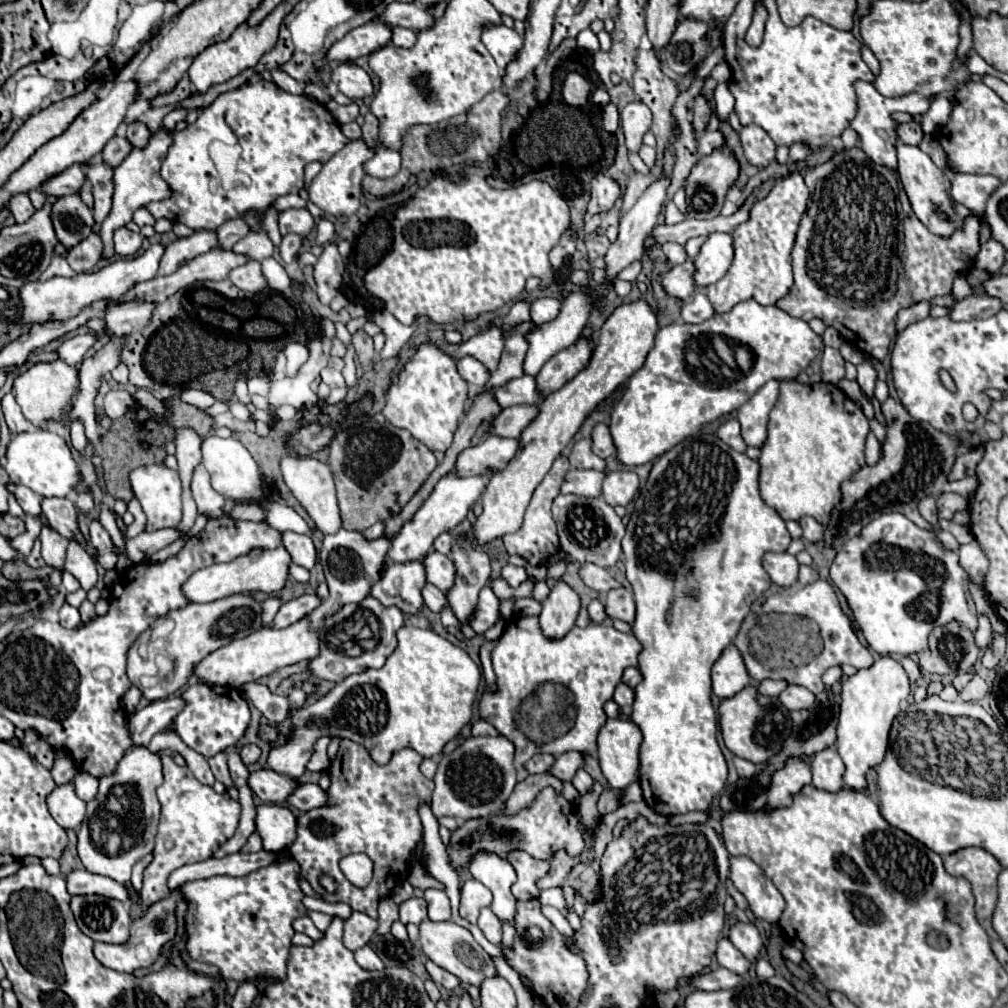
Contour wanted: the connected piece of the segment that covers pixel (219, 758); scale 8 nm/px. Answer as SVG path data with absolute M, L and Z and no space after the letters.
M218 752L216 756L208 758L208 764L210 764L216 780L220 780L226 788L228 788L228 786L234 786L232 778L230 778L230 772L228 772L228 764L226 764L226 754L224 754L224 752Z

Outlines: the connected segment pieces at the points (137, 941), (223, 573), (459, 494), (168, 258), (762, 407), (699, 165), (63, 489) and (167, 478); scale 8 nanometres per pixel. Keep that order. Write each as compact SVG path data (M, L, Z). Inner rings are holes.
M168 896L156 904L152 904L148 908L148 912L134 920L132 930L130 930L130 938L126 944L114 946L114 944L104 944L104 942L96 942L94 944L94 956L98 958L98 962L102 962L106 968L112 968L116 972L134 972L136 968L144 968L154 964L154 960L160 954L160 948L174 938L176 934L176 918L174 918L174 908L176 908L176 896Z
M278 546L274 550L252 550L248 556L236 558L234 562L212 564L208 568L194 572L182 584L182 592L190 602L214 602L218 598L226 598L240 592L256 592L256 590L274 594L282 590L288 578L288 564L290 564L290 554L286 552L284 546Z
M452 472L446 474L432 490L432 494L424 500L424 504L418 508L418 512L414 514L412 520L408 520L400 532L392 538L392 546L388 550L388 558L392 562L416 562L420 560L426 552L432 550L432 542L438 534L442 532L450 532L456 524L460 524L468 510L474 506L474 502L480 498L484 486L488 482L488 476L470 476L470 478L458 478Z
M196 230L194 234L186 236L186 238L178 238L172 244L166 246L166 254L162 256L160 262L160 276L166 274L174 274L184 262L190 262L192 258L210 252L214 248L218 248L218 236L214 230Z
M770 380L758 388L740 408L738 422L742 426L742 438L748 446L762 446L766 440L768 414L776 406L780 396L780 380Z
M718 148L696 162L686 178L686 200L692 218L706 220L720 214L726 194L738 178L736 166L734 154L724 152L724 148ZM718 174L722 176L718 178Z
M28 430L12 436L12 442L6 450L6 466L12 482L32 488L40 496L68 496L74 486L80 482L80 470L72 458L68 442L52 430Z
M158 464L138 466L130 474L130 484L146 514L146 532L180 524L182 500L176 470L168 470Z

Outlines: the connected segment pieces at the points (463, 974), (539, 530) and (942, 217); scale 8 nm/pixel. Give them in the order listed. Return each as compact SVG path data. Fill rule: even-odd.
M424 920L420 924L420 944L424 954L438 964L440 968L452 972L454 976L458 976L462 982L466 984L474 984L480 986L482 978L488 978L490 974L496 974L496 968L490 960L490 956L484 952L484 948L474 940L472 932L458 926L454 920L446 920L446 922L432 922L432 920Z
M560 456L550 472L544 476L544 480L540 482L540 486L534 490L534 496L528 504L528 510L526 510L526 516L524 516L524 524L518 532L512 532L512 534L506 534L502 540L504 540L504 546L508 550L508 554L520 554L522 558L526 558L530 564L544 564L546 558L554 552L560 550L558 546L558 534L556 534L556 526L554 526L554 518L550 514L550 506L552 506L552 500L560 494L560 486L564 482L564 476L566 472L570 470L570 464L568 464L568 458L566 456Z
M898 140L896 142L896 152L898 152L898 174L900 174L900 180L904 184L906 194L910 198L910 204L914 208L914 214L918 216L918 220L922 224L928 226L928 230L932 234L950 236L960 226L962 218L952 208L948 192L946 192L950 188L948 174L944 170L936 168L934 162L930 160L930 156L924 154L918 146L910 146L910 144L904 144L904 142Z

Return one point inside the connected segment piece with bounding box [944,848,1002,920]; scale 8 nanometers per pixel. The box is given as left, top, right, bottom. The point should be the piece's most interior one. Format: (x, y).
(980, 868)

